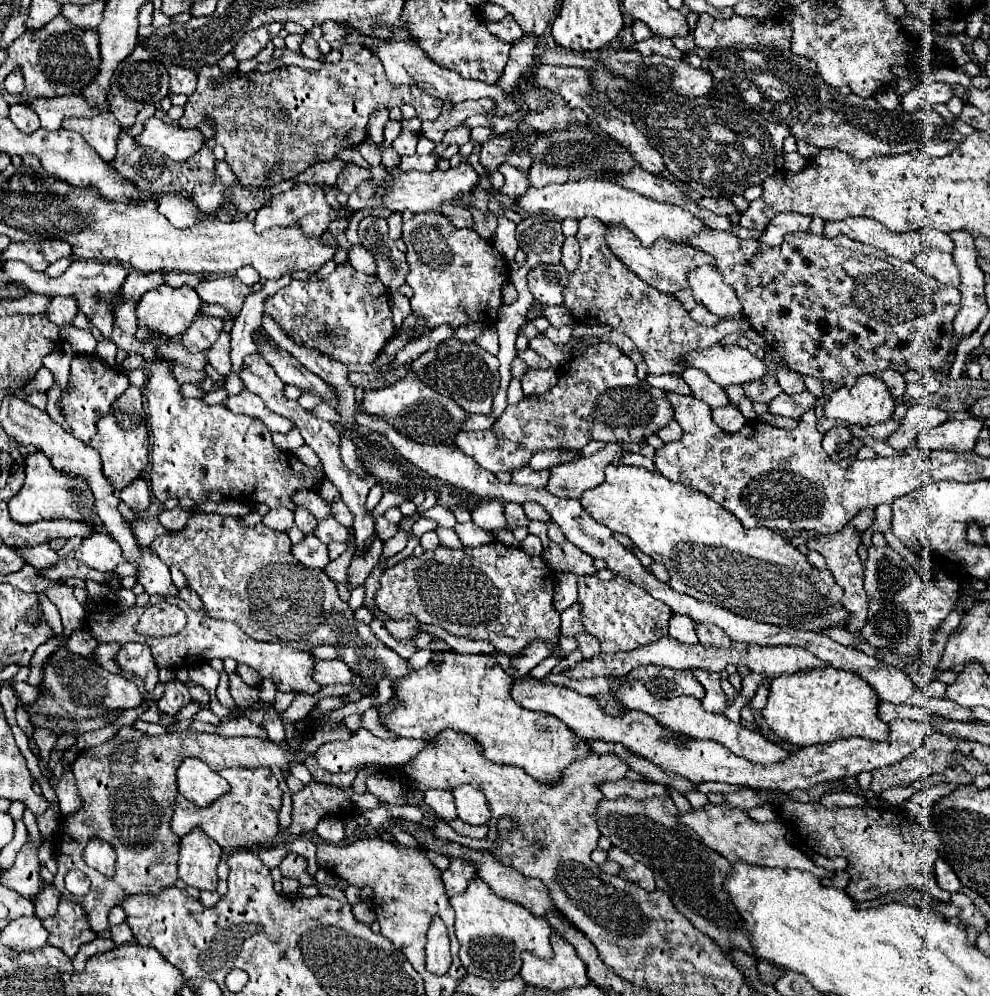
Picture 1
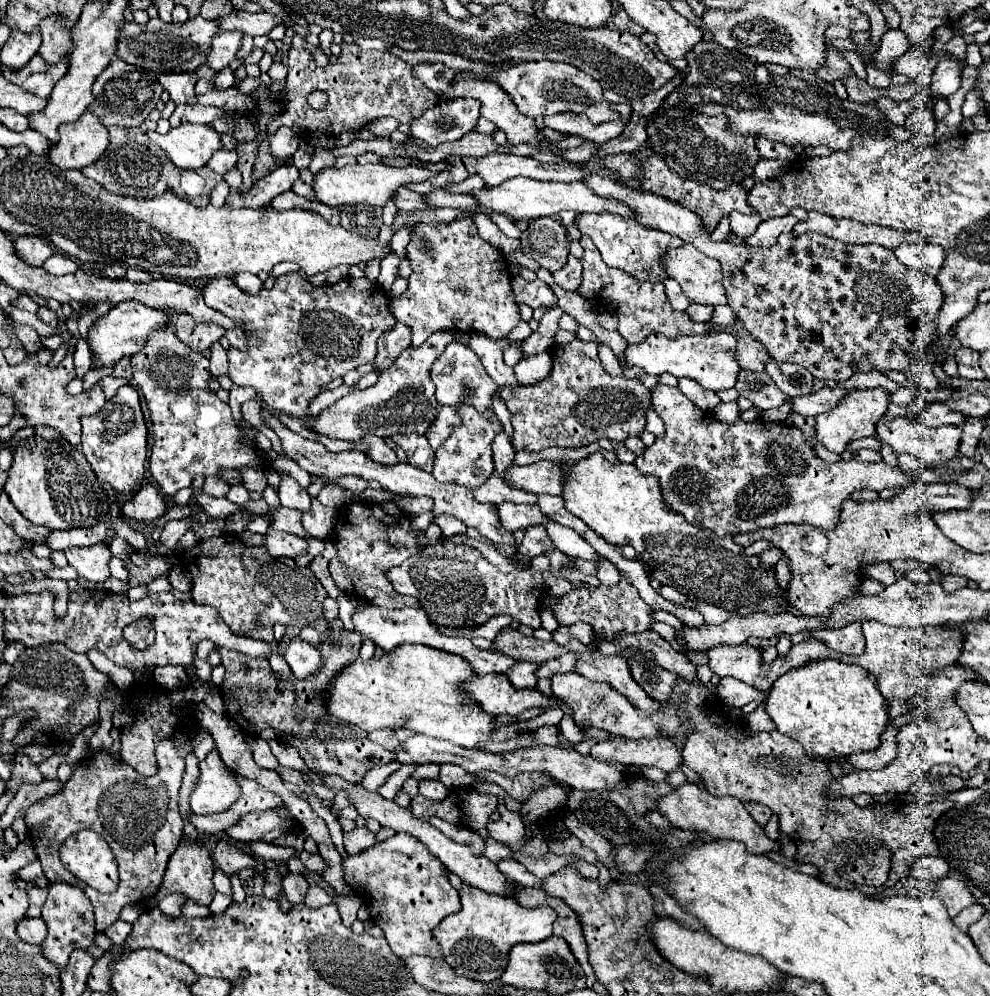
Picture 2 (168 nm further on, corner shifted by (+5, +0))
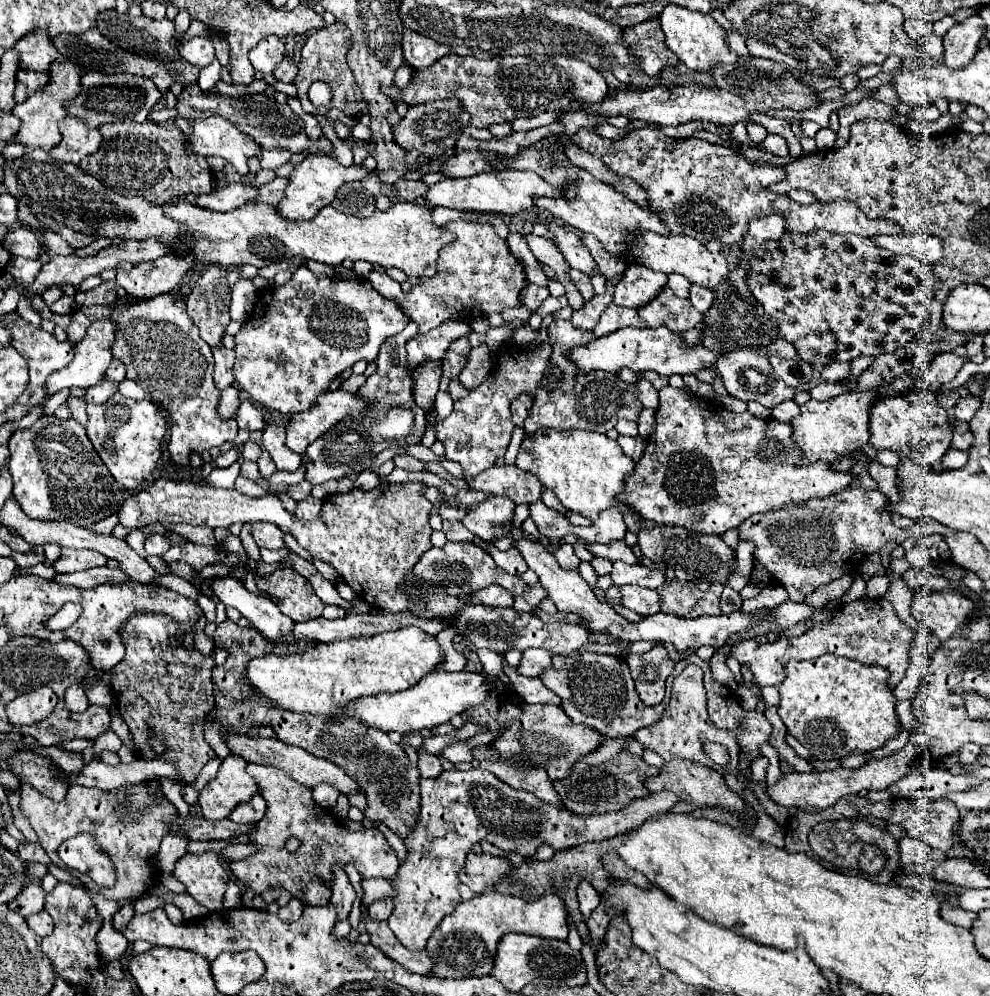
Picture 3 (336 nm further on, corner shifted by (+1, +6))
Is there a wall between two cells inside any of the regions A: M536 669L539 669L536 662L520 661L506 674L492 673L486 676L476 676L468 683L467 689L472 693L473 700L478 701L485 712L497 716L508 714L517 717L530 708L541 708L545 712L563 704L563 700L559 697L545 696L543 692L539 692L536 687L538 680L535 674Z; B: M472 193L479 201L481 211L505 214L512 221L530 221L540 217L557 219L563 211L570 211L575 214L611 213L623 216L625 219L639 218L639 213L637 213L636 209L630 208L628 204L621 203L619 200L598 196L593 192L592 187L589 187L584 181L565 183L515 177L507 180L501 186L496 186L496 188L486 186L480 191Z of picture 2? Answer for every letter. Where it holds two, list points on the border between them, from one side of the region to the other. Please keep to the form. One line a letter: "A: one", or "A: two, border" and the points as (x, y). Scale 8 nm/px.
A: two, border (506, 674), (506, 677), (516, 687), (535, 687)
B: one

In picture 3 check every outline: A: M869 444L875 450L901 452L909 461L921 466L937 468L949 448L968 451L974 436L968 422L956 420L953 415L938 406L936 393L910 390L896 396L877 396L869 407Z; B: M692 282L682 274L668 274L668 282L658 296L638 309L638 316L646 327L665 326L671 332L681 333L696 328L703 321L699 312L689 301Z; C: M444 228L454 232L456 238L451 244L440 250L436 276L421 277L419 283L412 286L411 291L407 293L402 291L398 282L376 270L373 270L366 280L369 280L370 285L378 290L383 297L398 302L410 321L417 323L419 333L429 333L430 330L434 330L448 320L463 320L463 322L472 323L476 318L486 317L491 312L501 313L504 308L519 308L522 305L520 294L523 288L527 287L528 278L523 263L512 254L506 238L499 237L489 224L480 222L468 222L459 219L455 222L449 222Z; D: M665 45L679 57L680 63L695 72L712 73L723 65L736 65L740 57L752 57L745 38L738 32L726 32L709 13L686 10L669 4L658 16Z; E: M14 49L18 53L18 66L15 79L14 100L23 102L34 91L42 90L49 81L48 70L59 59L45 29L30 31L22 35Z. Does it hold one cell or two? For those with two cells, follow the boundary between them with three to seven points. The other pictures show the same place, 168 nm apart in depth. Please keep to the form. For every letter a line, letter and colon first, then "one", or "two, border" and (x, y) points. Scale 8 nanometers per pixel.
A: two, border (949, 415), (947, 421), (952, 428), (950, 446)
B: two, border (666, 286), (677, 296), (688, 299)
C: one
D: two, border (727, 32), (726, 42), (739, 57)
E: two, border (19, 69), (24, 68), (47, 72)

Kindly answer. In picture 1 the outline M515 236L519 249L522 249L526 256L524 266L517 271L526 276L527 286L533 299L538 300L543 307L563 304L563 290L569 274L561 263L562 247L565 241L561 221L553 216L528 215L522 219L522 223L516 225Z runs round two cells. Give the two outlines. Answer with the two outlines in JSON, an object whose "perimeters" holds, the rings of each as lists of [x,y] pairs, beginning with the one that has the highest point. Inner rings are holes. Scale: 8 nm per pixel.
{"perimeters":[[[[528,215],[522,223],[516,225],[515,236],[519,249],[525,253],[526,260],[518,272],[527,275],[527,272],[543,265],[561,263],[562,247],[565,236],[561,230],[561,221],[553,216]]],[[[562,263],[556,265],[539,264],[527,272],[526,281],[533,299],[543,307],[564,303],[563,290],[569,274]]]]}

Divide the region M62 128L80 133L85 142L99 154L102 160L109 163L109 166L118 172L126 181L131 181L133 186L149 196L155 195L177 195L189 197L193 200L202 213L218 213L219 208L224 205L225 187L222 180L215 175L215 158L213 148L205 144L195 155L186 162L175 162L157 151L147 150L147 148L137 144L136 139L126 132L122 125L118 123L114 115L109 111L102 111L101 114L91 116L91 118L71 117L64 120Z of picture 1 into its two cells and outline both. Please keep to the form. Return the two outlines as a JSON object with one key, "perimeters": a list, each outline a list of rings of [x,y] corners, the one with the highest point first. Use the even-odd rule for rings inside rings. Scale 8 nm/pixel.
{"perimeters":[[[[102,111],[101,114],[91,118],[71,117],[64,120],[62,128],[80,133],[85,142],[106,163],[110,163],[115,158],[118,135],[123,129],[118,119],[115,119],[109,111]]],[[[124,129],[118,135],[117,154],[109,163],[109,166],[118,172],[126,181],[131,181],[133,186],[149,196],[155,195],[177,195],[189,197],[193,200],[202,213],[218,213],[219,208],[224,205],[225,187],[222,180],[215,175],[215,158],[213,148],[205,144],[195,155],[191,156],[186,162],[175,162],[157,151],[147,150],[147,148],[137,144],[136,139],[132,138]]]]}

